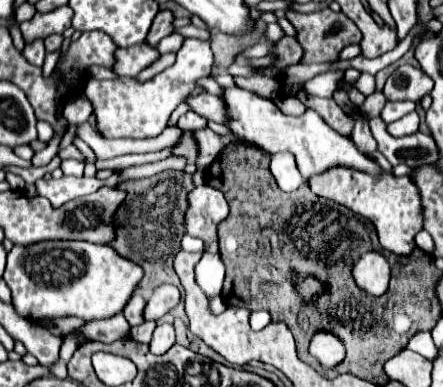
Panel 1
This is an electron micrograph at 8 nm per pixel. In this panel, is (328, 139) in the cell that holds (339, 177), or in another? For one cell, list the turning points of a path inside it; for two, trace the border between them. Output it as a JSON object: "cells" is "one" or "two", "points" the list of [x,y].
{"cells":"two","points":[[306,182],[312,176],[328,171],[336,166],[345,166],[357,171],[368,172],[369,175],[383,175],[384,173]]}

